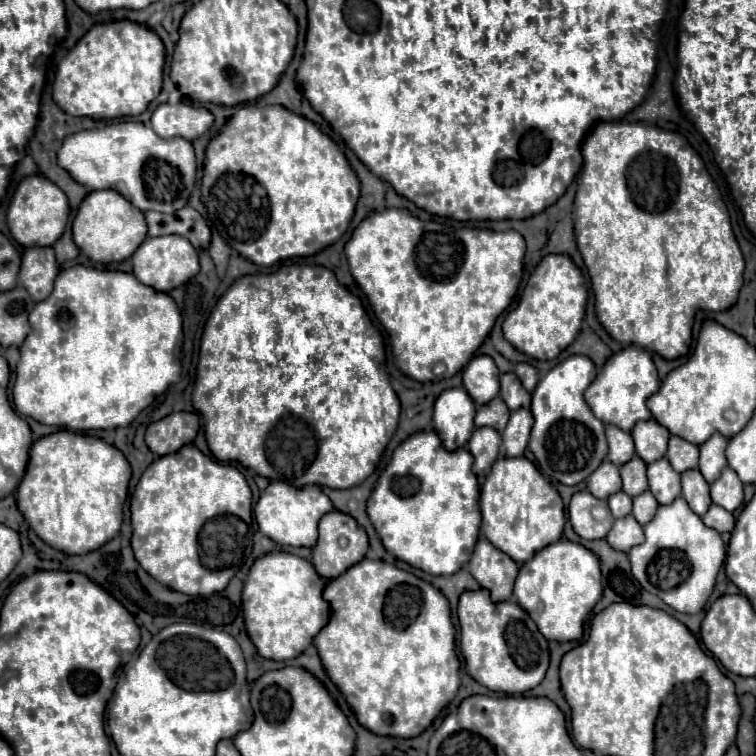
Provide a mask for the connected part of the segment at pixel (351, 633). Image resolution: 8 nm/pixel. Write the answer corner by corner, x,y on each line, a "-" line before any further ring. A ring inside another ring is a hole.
364,558
340,578
330,580
324,588
324,598
332,606
332,616
320,634
316,634
314,644
330,680
346,696
358,722
380,736
414,738
422,734
438,712
456,696
460,686
460,660
454,650
454,624
446,596
426,580
404,572
394,564
-
382,602
384,606
392,606
392,624
382,614

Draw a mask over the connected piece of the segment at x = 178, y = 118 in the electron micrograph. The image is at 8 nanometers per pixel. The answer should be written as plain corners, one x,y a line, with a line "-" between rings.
182,100
178,104
160,104
150,122
154,132
162,138
182,136
186,140
194,140
212,126
214,116
204,106
194,106

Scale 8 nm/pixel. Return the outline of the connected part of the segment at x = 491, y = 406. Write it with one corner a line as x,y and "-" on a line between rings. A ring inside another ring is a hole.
496,396
492,402
484,404
478,408
476,412
476,418
474,418
474,424
480,428
480,426
490,426
498,432
504,430
504,426
508,424
508,418
510,418
510,410
508,406
504,404
504,400
500,396

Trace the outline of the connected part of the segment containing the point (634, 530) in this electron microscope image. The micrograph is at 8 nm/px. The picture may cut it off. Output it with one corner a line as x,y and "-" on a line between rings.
628,514
628,516
624,516
624,518
614,520
614,526
612,526
612,530
608,532
606,540
608,540
608,544
610,544
614,550
628,552
632,546
644,542
644,530
642,530
642,526
636,522
636,518
632,518
632,514

